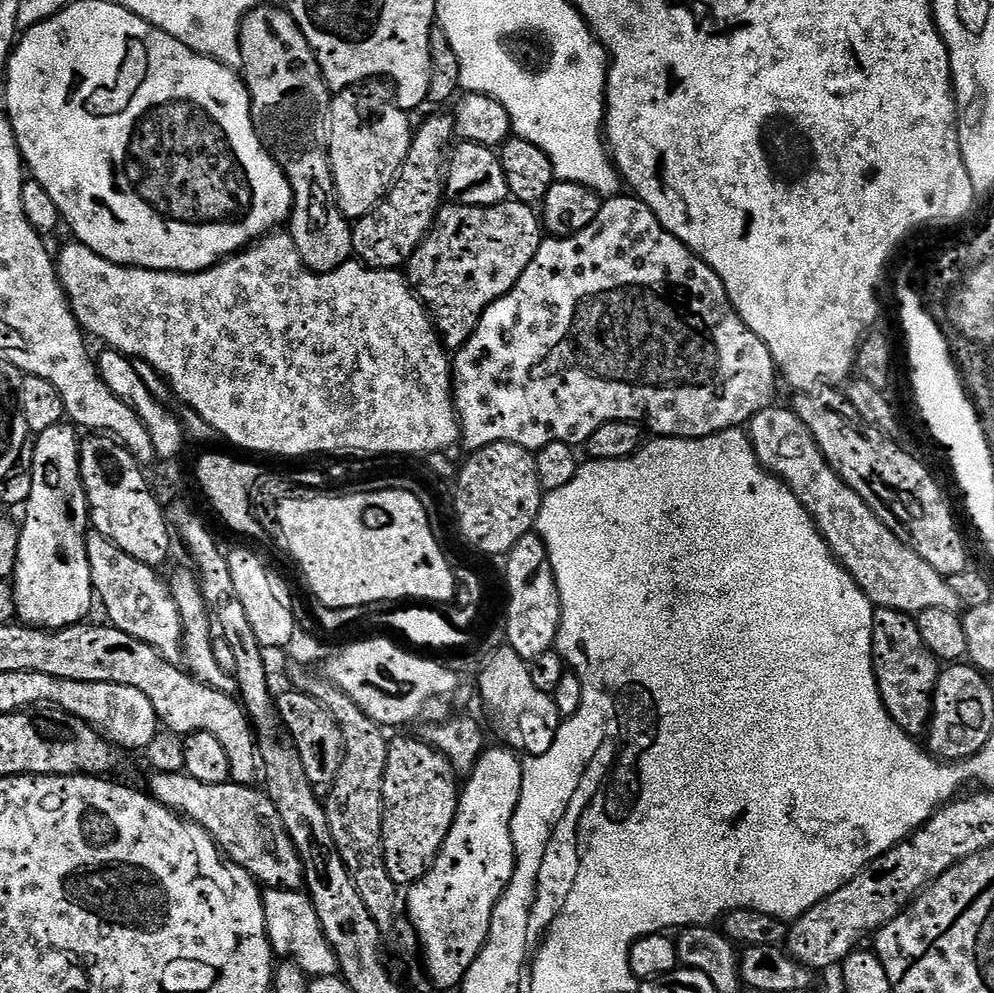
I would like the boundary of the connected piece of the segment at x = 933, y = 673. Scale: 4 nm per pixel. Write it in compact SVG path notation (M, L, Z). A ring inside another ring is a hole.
M877 607L874 611L874 626L872 627L872 659L876 665L876 684L880 687L880 696L893 720L905 730L923 729L930 719L932 692L936 689L942 664L928 649L928 643L920 632L920 624L907 612Z

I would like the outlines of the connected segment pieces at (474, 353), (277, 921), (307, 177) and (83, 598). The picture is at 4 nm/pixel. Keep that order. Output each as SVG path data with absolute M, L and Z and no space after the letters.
M616 194L611 198L605 199L600 206L600 212L596 215L596 220L590 222L590 226L586 226L582 230L571 234L561 235L559 238L541 239L538 254L534 254L533 261L530 266L526 266L525 273L522 274L521 280L516 284L516 288L512 292L505 294L500 300L490 305L487 310L480 316L476 328L473 330L472 336L465 342L463 348L455 353L454 356L454 399L456 402L456 411L462 429L462 444L468 447L468 450L479 450L487 444L517 444L529 450L539 450L545 448L550 442L561 440L564 444L580 446L587 442L596 430L602 426L606 426L610 422L618 422L619 420L634 420L643 422L649 429L653 428L654 433L664 438L683 438L686 440L700 440L704 436L717 436L719 432L727 432L730 428L740 428L747 425L753 416L757 416L764 408L773 407L776 396L776 380L778 381L778 369L774 358L770 354L770 350L766 346L766 342L762 342L762 338L758 338L758 334L754 334L754 330L750 330L750 326L746 326L746 322L742 322L742 318L736 312L736 308L730 302L730 298L726 294L726 286L722 282L722 278L718 278L718 274L708 263L692 255L690 249L683 244L678 238L674 238L674 234L670 234L662 226L662 222L658 222L658 218L643 202L636 199L635 195Z
M267 889L264 892L264 913L272 951L279 959L296 962L297 968L311 977L331 975L340 966L337 953L328 943L315 903L307 893L302 893L295 889Z
M261 6L245 15L242 23L238 28L238 56L244 59L244 72L242 71L242 79L248 85L248 97L252 99L252 121L256 124L256 132L260 136L260 140L264 143L264 147L268 149L269 154L276 159L276 165L284 171L284 176L288 180L288 185L292 188L292 210L290 213L290 235L295 241L300 251L300 257L304 259L305 264L314 272L332 272L336 268L341 268L353 259L352 250L352 229L344 211L340 208L340 203L336 200L336 183L334 182L334 174L332 173L332 163L330 162L330 154L328 153L328 129L330 127L330 89L324 75L320 69L320 64L316 60L316 55L312 53L310 42L306 42L306 38L302 34L302 30L296 24L295 18L291 12L281 10L275 6Z
M62 422L35 437L28 496L22 506L24 520L20 529L18 560L12 575L13 609L17 619L27 627L51 632L83 623L89 617L87 615L93 604L96 604L87 542L90 535L90 505L82 475L79 434L71 423Z

